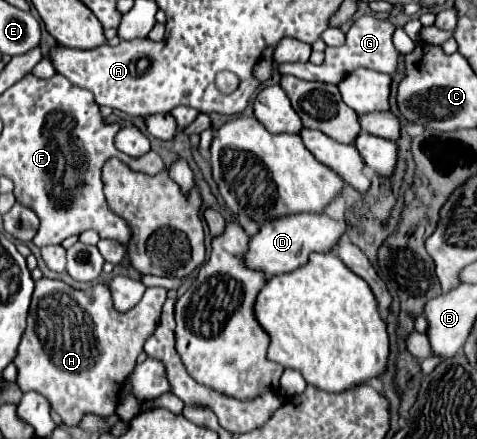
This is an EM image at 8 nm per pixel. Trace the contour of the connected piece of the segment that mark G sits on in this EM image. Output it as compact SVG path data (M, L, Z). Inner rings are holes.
M359 17L353 21L349 33L347 33L347 41L341 47L327 47L325 51L325 63L323 65L313 65L313 63L281 63L279 65L279 73L281 75L293 75L297 79L305 79L305 81L323 81L323 83L337 83L341 81L341 77L345 73L349 73L349 69L357 69L357 67L369 67L381 73L393 73L397 69L397 59L399 53L393 47L393 35L395 27L389 21L381 21L375 17Z

